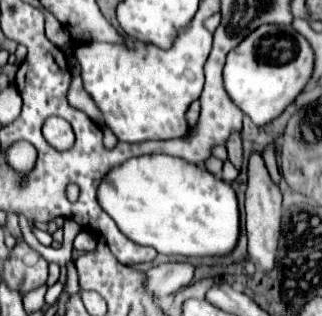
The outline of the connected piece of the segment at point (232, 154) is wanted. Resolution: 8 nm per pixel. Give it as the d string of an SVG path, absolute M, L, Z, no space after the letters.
M231 134L229 142L227 142L227 152L229 152L229 160L233 162L233 166L237 170L241 170L241 166L243 166L243 144L241 144L239 134Z

